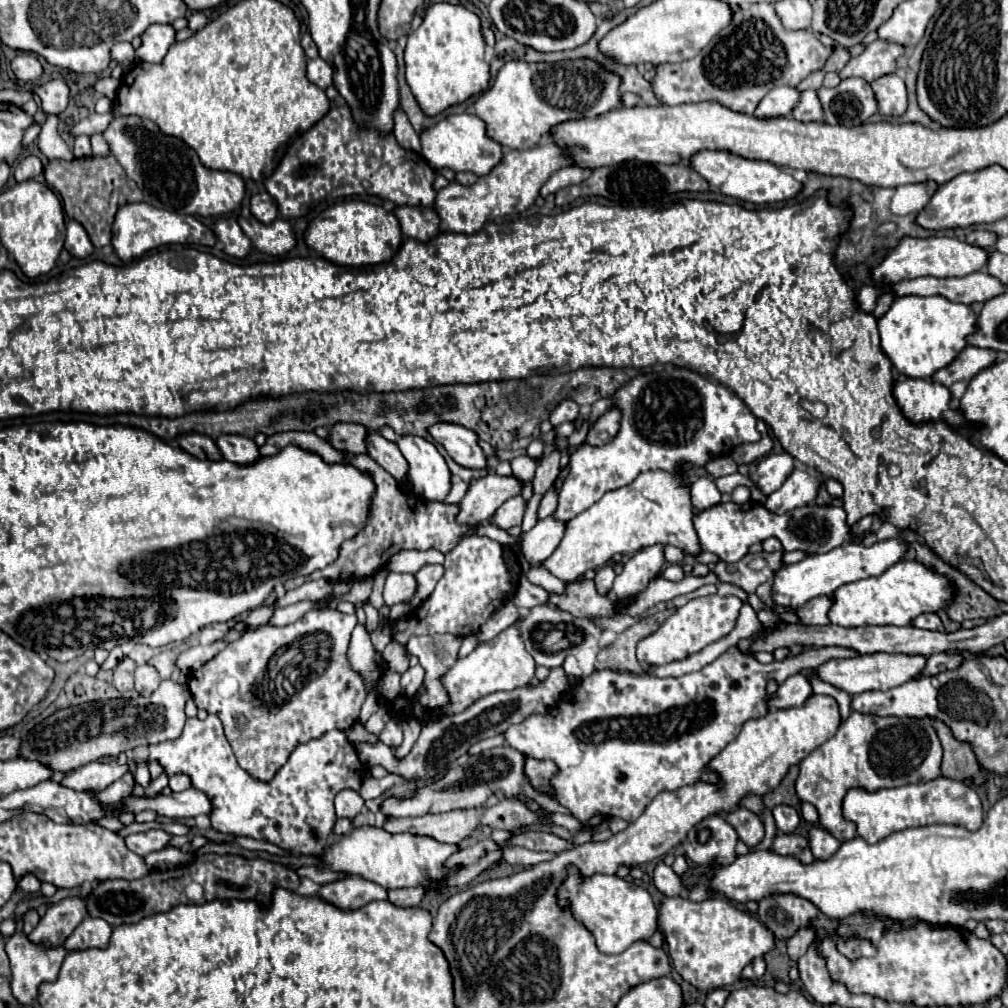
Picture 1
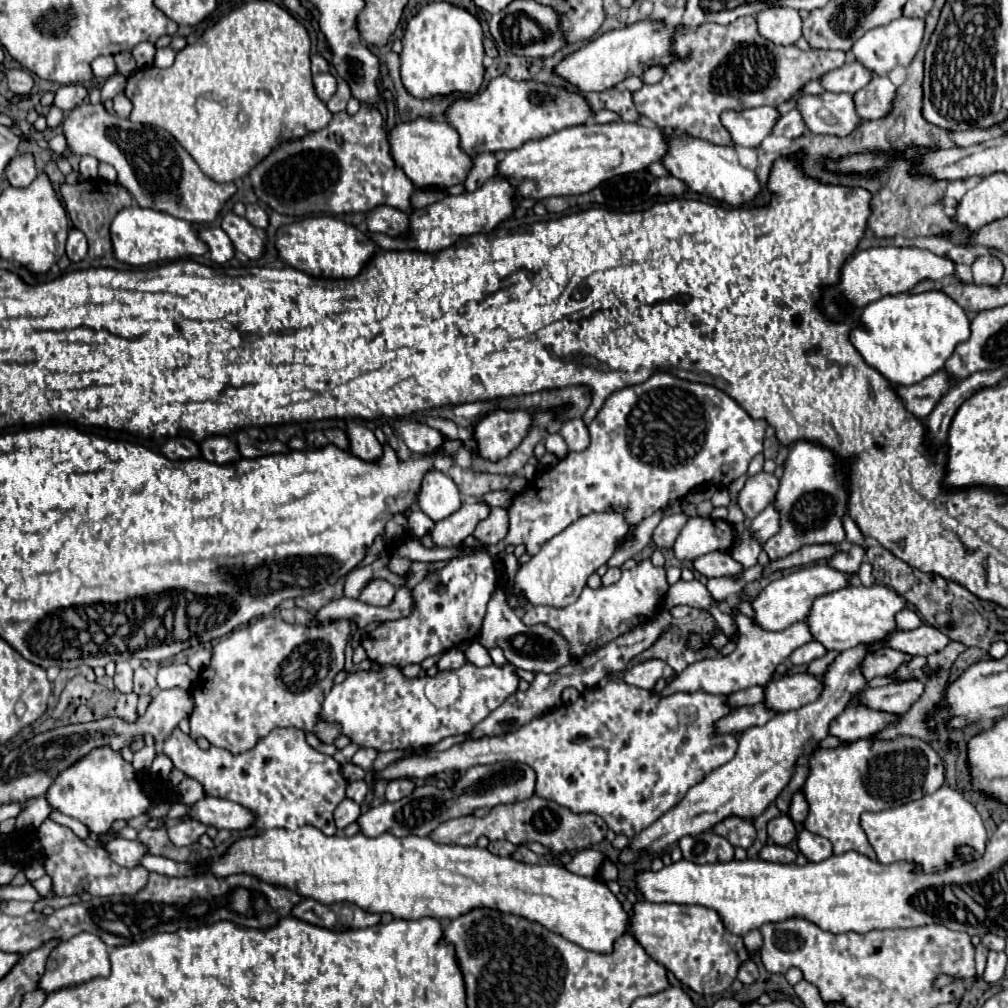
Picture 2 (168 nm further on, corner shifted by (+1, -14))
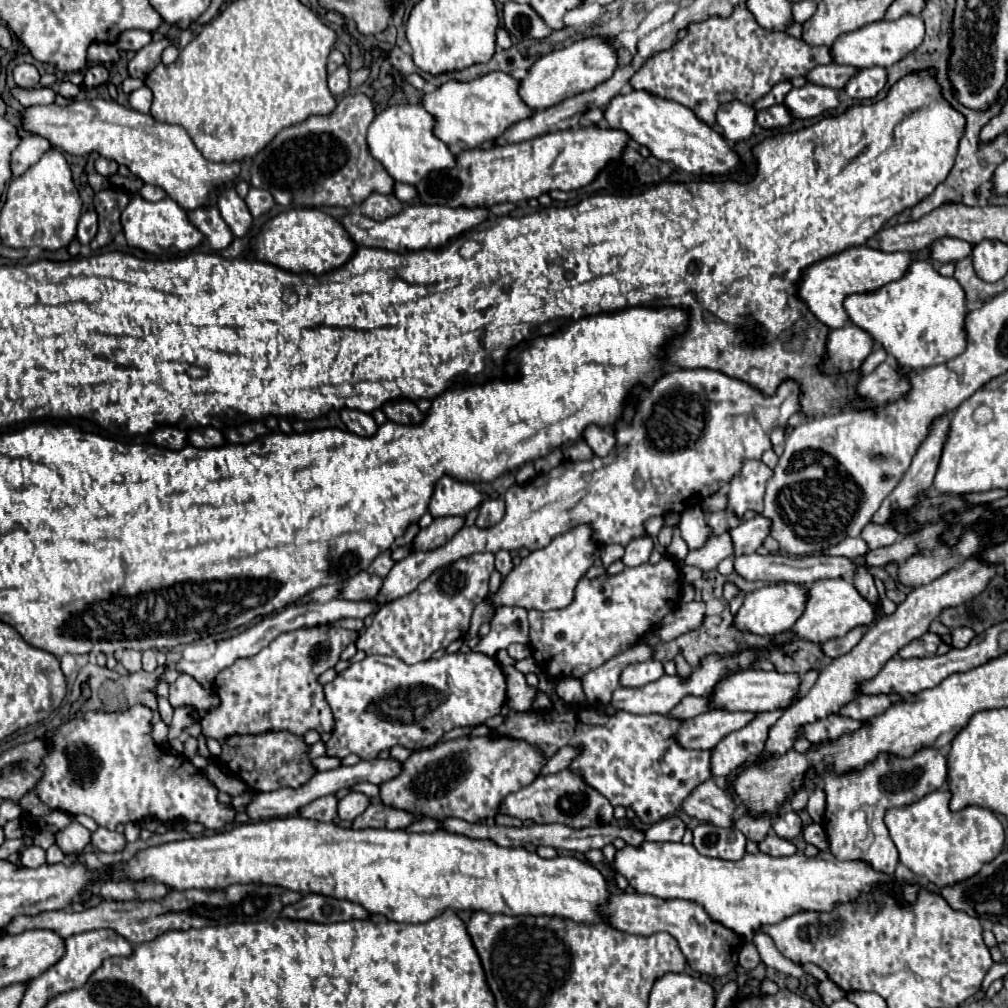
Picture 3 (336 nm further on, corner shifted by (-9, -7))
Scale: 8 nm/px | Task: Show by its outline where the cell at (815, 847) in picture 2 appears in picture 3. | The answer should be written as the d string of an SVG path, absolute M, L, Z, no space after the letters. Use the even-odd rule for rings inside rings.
M810 823L808 827L803 829L802 836L806 843L818 847L820 851L828 851L828 847L830 847L828 837L826 837L826 831L820 823Z

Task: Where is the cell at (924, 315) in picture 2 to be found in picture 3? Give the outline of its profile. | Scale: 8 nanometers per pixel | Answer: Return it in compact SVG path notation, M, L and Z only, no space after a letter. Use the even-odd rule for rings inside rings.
M916 261L910 271L870 295L850 295L844 303L850 321L864 329L902 367L926 369L950 361L966 349L966 293L952 277L942 277L930 261Z

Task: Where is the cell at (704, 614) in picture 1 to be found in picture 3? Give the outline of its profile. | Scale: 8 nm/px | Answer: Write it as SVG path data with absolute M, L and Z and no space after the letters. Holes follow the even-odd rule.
M656 659L628 665L620 675L620 685L624 687L642 687L646 683L658 681L664 675L664 665Z

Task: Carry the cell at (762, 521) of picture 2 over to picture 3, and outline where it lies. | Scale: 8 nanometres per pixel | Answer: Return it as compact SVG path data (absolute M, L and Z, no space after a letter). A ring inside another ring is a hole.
M756 515L750 521L742 523L740 527L732 529L732 543L734 543L734 555L744 555L744 553L754 553L764 539L770 535L770 525L772 521L764 515Z

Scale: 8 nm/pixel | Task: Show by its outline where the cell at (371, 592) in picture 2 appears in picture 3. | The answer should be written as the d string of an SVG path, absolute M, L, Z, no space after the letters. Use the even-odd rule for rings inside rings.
M366 571L354 575L354 579L348 579L342 585L342 599L374 599L374 595L380 593L384 579L378 575L370 575Z

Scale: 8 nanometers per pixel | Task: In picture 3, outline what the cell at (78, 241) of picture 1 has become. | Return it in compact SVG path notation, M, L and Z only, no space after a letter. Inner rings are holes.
M88 211L80 217L78 221L78 241L82 245L88 245L94 235L96 235L96 229L98 229L98 223L96 223L96 213L94 211Z

